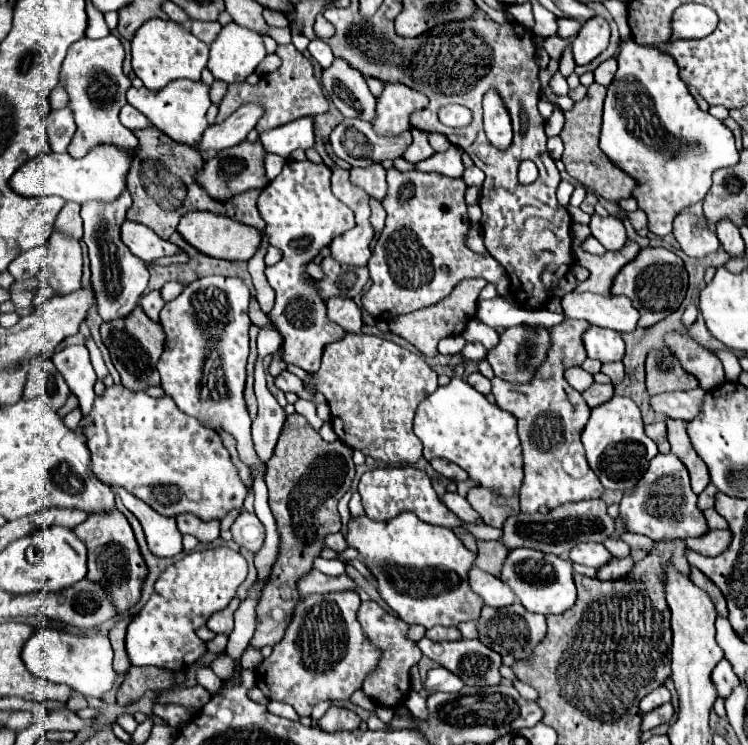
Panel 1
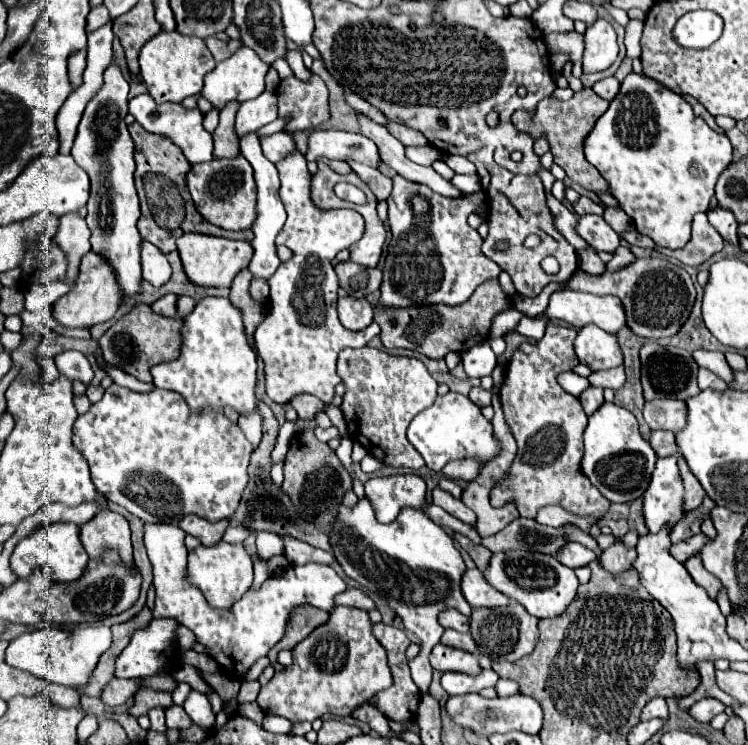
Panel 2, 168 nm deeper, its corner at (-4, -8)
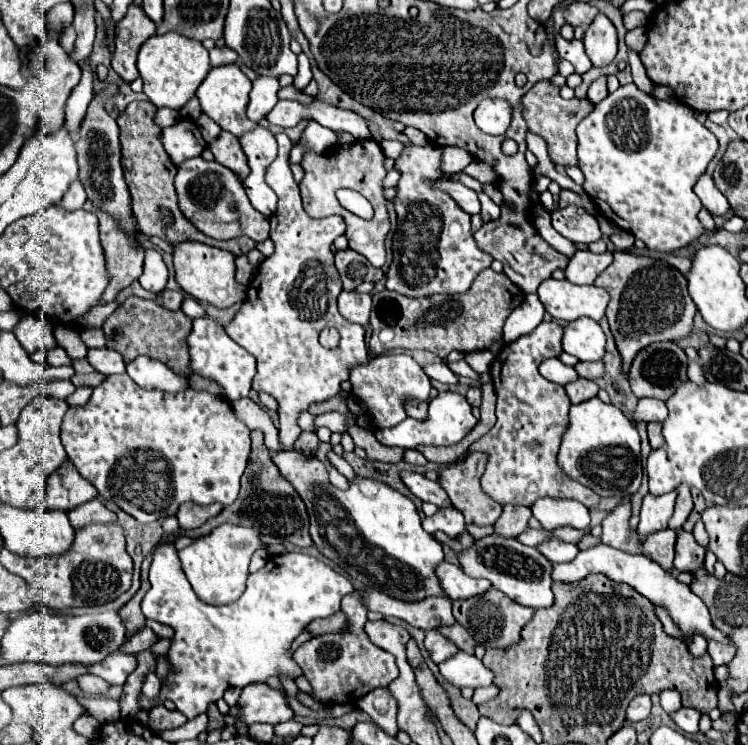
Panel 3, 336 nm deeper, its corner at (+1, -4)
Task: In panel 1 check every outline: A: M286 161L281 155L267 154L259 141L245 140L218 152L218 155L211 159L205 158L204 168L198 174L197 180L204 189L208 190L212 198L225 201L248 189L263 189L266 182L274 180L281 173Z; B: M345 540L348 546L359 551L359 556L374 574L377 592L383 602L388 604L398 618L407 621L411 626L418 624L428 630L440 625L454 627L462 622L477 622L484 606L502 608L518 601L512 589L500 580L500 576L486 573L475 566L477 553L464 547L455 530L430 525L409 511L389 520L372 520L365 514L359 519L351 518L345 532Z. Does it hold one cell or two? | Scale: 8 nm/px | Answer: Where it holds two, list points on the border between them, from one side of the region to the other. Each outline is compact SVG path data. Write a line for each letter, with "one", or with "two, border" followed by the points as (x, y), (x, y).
A: two, border (266, 153), (263, 158), (266, 181)
B: two, border (474, 566), (468, 571), (468, 584), (485, 605)

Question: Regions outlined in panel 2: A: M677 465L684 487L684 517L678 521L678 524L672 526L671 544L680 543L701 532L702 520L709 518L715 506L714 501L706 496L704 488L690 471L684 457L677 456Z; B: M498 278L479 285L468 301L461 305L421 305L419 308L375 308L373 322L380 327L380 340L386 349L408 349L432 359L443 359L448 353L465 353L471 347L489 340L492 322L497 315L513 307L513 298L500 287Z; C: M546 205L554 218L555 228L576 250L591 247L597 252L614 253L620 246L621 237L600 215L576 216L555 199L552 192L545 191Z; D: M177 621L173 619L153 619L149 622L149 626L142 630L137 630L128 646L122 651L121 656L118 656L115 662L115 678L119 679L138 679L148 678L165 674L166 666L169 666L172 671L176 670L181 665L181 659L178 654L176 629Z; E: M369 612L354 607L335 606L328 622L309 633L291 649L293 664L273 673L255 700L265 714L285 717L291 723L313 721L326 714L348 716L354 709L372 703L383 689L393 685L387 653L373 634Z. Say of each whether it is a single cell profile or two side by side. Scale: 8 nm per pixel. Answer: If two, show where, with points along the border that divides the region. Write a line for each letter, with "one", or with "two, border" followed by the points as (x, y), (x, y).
A: two, border (705, 495), (698, 506), (684, 514)
B: one
C: two, border (579, 216), (575, 231), (589, 246)
D: one
E: one

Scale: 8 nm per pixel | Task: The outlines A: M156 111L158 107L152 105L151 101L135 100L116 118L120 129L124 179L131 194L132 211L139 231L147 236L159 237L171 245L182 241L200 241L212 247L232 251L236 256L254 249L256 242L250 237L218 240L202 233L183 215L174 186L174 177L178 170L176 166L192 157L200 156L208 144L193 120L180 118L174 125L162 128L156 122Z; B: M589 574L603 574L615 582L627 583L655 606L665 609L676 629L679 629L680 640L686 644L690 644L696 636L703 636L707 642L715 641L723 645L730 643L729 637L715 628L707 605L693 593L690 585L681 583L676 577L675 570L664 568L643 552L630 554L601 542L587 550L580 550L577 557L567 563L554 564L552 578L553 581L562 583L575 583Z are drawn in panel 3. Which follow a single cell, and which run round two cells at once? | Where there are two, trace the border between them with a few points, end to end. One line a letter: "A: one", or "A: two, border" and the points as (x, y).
A: two, border (162, 128), (160, 135), (162, 146), (169, 155), (170, 160), (176, 165)
B: one

